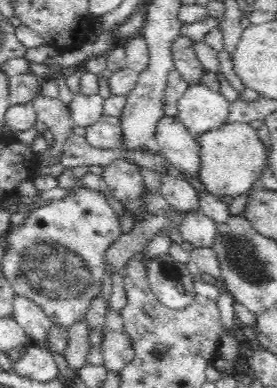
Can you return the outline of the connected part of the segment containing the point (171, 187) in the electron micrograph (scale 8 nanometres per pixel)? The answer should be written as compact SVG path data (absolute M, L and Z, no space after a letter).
M161 174L160 194L167 200L173 209L180 211L199 211L200 202L197 192L185 179L174 177L171 174Z

